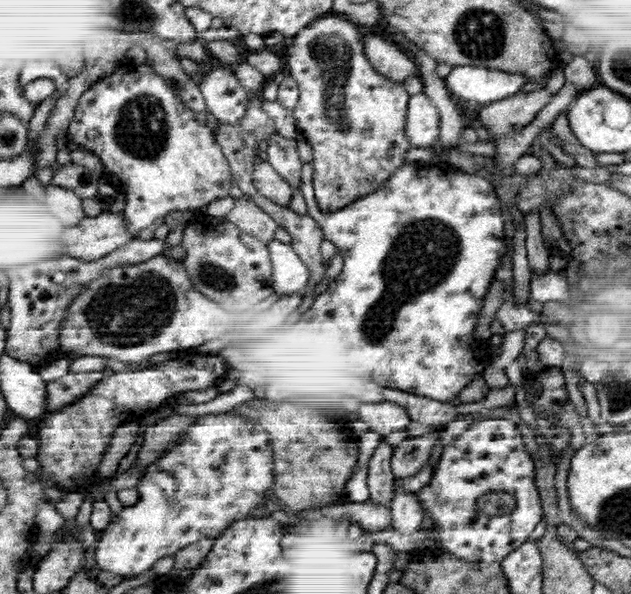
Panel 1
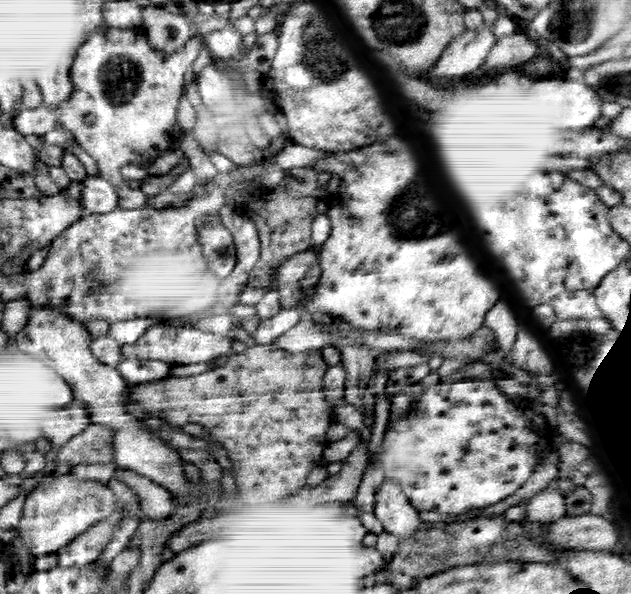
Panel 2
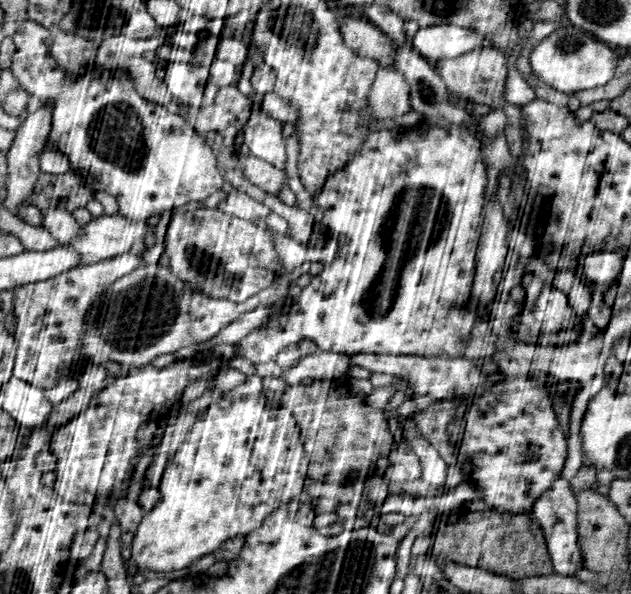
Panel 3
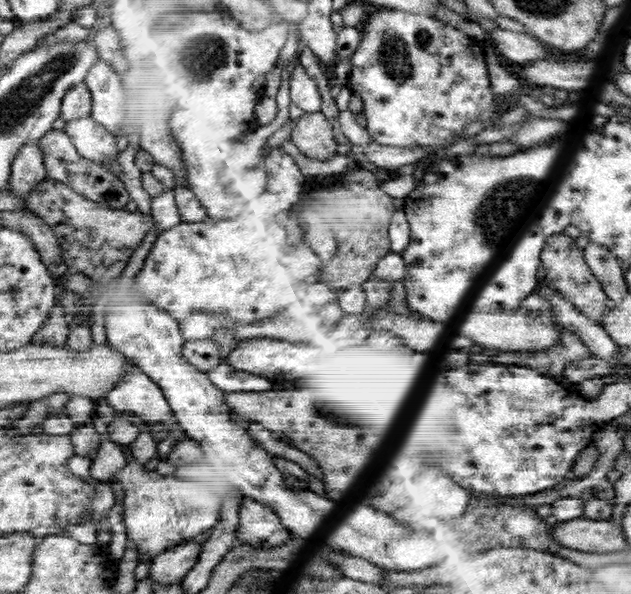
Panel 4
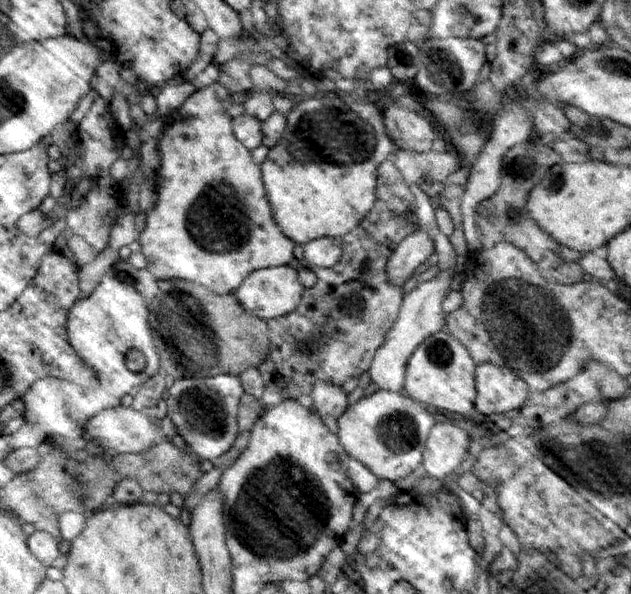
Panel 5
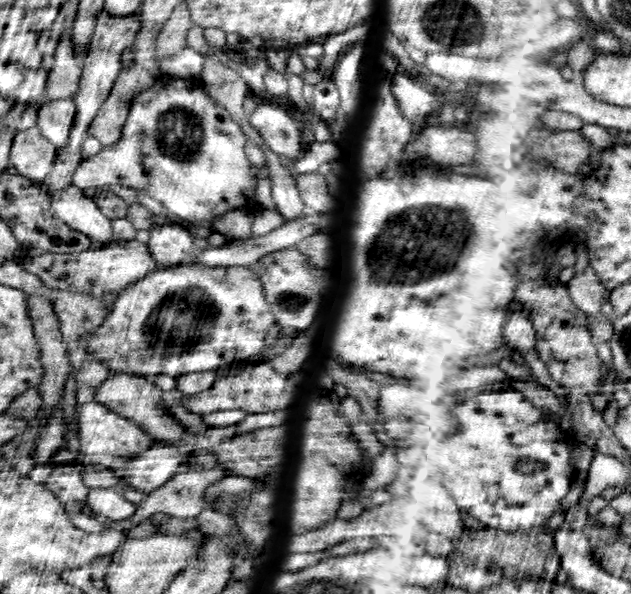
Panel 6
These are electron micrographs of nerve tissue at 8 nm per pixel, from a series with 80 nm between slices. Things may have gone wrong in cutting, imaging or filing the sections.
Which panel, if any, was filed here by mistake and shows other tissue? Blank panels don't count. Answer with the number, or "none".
5

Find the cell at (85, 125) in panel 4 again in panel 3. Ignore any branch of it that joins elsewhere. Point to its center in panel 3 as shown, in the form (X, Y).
(60, 222)

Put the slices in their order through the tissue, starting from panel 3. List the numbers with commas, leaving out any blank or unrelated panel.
3, 1, 6, 2, 4

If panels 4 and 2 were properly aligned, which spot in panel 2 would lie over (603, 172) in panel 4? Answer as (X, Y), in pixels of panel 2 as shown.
(506, 225)

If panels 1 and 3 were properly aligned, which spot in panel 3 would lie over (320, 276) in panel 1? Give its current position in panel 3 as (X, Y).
(316, 255)

